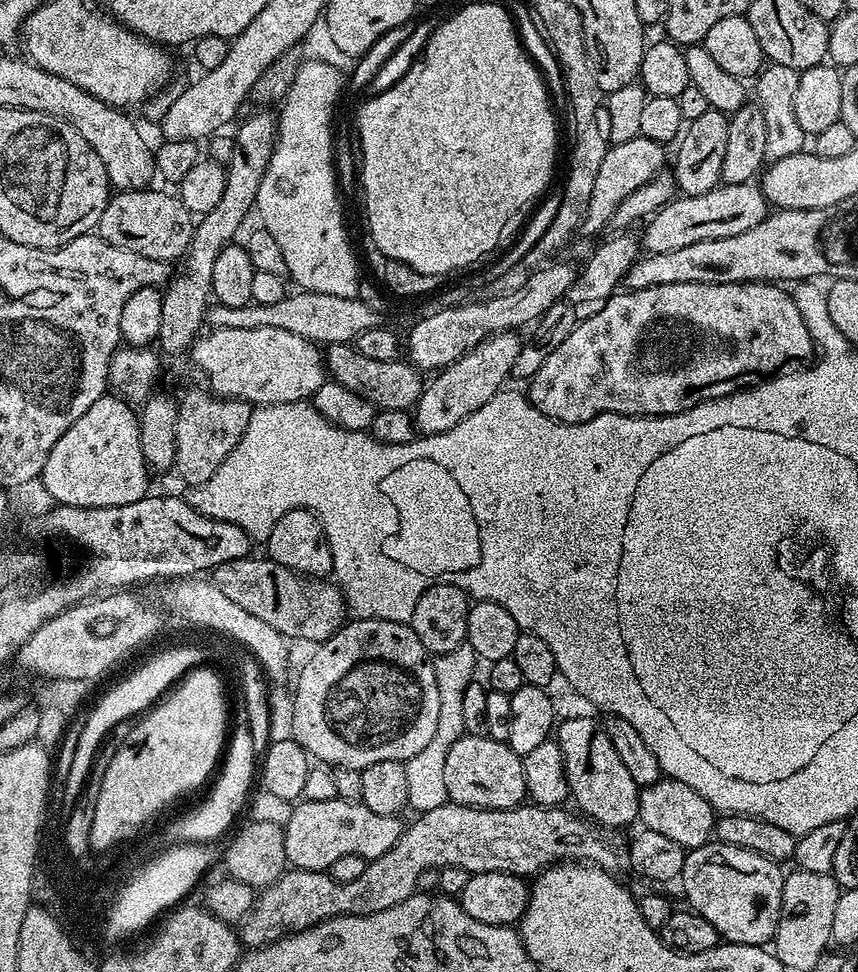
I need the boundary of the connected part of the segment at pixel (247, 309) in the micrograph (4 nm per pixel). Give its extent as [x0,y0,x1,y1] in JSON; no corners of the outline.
[205,290,381,344]

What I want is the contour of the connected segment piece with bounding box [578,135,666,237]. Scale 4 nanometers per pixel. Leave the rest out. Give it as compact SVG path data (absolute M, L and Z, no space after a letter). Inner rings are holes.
M642 135L631 138L630 141L613 143L609 147L606 158L602 158L602 167L598 169L598 175L594 178L594 190L590 193L590 202L580 223L579 235L599 237L601 235L599 232L611 225L614 210L622 206L622 200L634 194L638 186L646 186L650 178L665 171L664 152L666 152L665 145Z

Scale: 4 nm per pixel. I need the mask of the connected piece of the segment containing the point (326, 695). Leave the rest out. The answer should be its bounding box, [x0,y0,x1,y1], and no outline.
[291,620,438,770]

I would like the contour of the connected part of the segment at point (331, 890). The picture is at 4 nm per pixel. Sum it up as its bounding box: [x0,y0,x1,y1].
[238,802,615,950]

